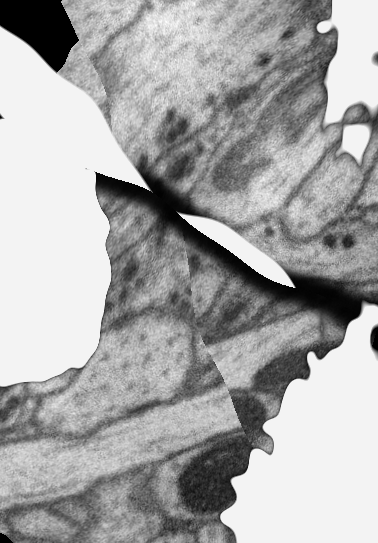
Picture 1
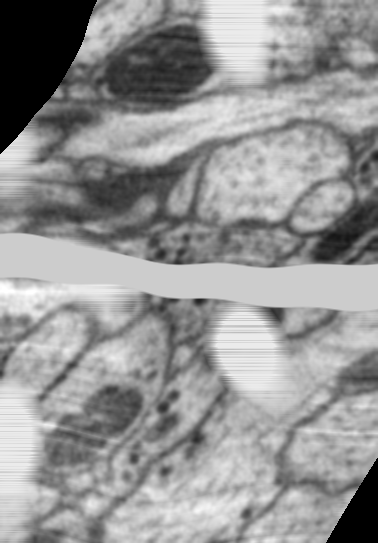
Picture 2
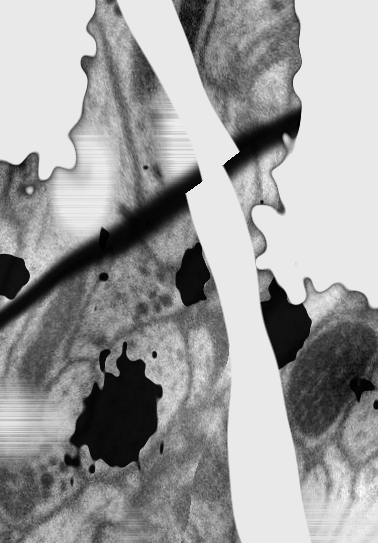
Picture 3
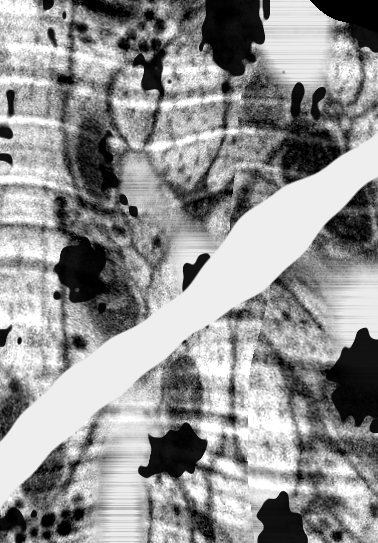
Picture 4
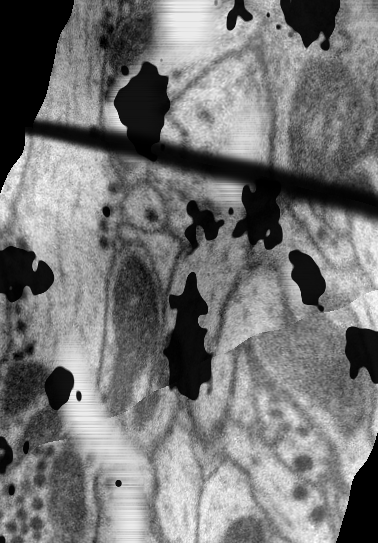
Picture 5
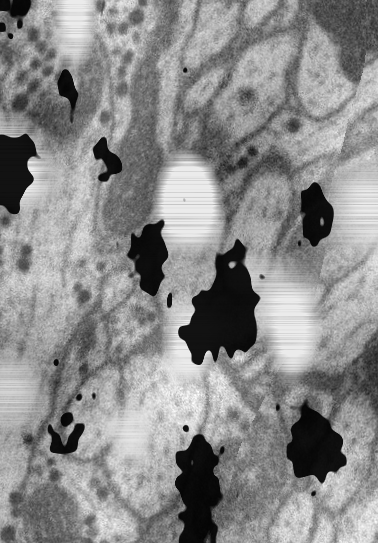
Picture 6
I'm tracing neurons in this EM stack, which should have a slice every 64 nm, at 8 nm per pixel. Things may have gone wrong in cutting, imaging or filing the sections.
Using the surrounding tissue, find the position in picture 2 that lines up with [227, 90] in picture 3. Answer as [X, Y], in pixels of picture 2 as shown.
[56, 470]

